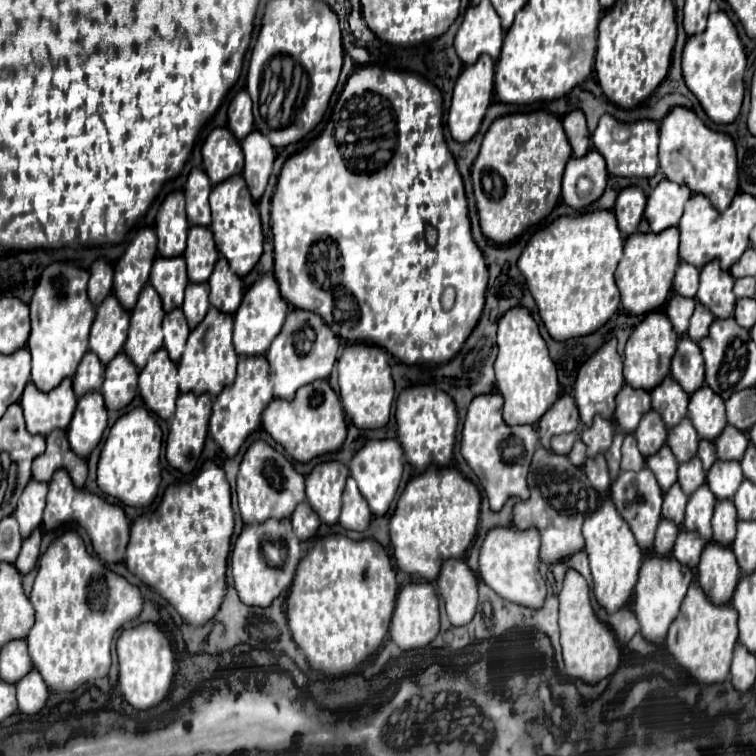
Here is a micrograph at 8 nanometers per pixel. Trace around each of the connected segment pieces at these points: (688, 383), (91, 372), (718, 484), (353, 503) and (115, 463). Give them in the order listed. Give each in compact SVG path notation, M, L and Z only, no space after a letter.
M688 335L680 337L678 341L670 375L676 377L676 381L688 395L692 395L704 385L704 357L698 343L694 343Z
M88 351L80 361L78 371L72 379L76 397L82 397L84 393L90 393L90 391L98 391L100 381L104 381L104 365L100 365L100 359L92 351Z
M716 461L706 473L706 483L718 501L732 499L744 481L738 461Z
M352 477L346 483L344 497L342 497L342 513L340 513L340 525L350 531L366 531L372 521L372 513L368 509L366 499L356 487L356 481Z
M136 407L122 415L108 433L98 461L98 487L130 507L148 507L160 487L160 451L162 451L162 429L156 419L144 409Z

